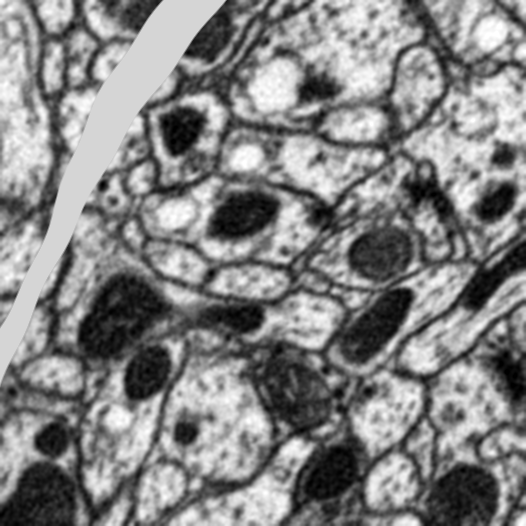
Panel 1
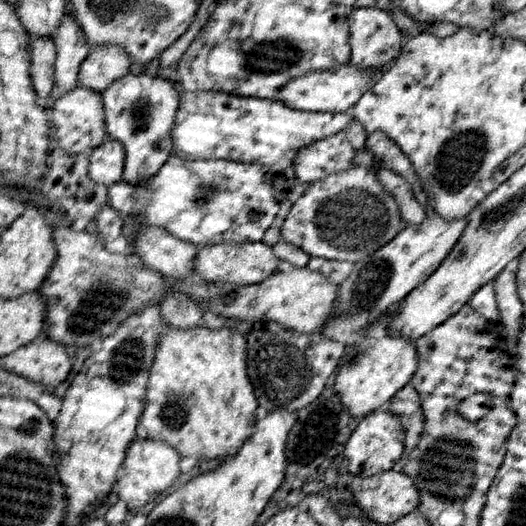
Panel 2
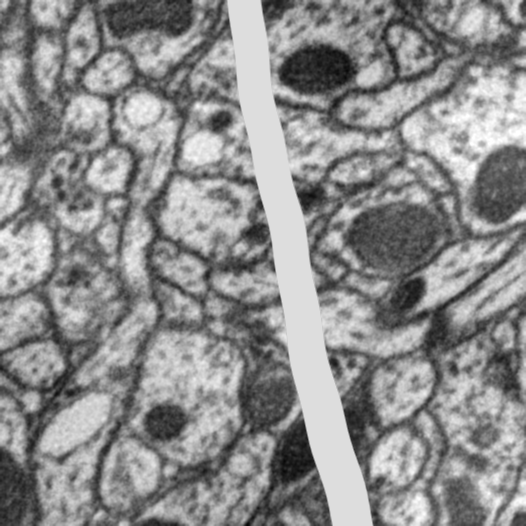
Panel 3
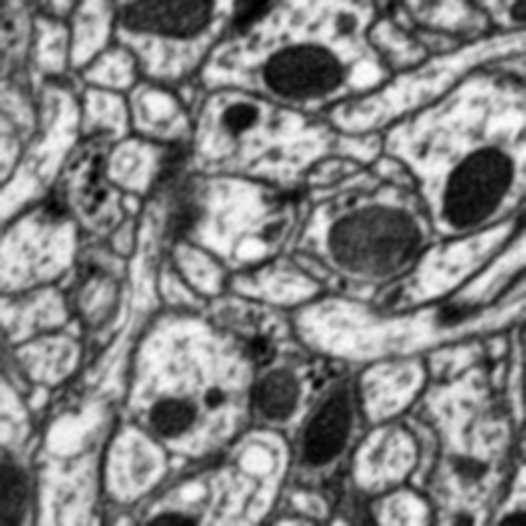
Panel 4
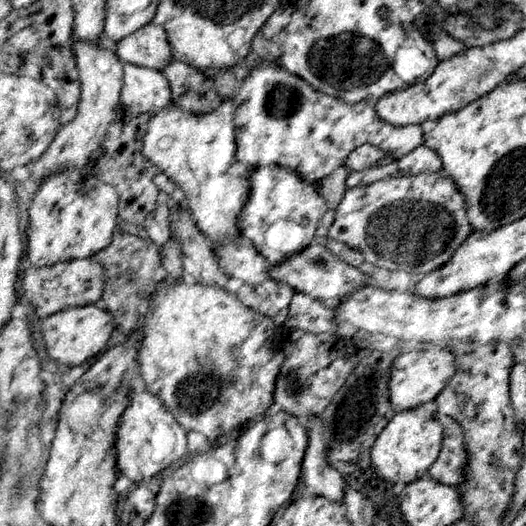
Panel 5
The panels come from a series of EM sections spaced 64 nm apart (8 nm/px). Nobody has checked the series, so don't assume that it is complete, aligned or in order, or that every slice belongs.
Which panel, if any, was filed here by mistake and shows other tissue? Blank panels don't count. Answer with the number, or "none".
none

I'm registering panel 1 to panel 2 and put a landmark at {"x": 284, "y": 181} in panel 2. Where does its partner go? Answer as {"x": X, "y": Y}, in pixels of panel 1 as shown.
{"x": 328, "y": 214}

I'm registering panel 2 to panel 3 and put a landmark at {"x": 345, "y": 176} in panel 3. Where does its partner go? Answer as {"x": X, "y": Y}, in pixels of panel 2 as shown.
{"x": 305, "y": 162}

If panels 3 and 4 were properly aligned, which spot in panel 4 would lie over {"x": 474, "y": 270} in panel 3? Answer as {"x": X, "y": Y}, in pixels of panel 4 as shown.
{"x": 453, "y": 274}

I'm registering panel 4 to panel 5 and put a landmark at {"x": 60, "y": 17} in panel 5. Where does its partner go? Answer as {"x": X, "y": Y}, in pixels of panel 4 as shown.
{"x": 18, "y": 42}

